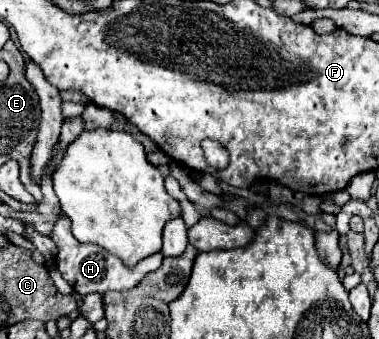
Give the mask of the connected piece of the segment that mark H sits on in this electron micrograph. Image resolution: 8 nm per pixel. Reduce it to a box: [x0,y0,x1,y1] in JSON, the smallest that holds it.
[51,214,163,294]

